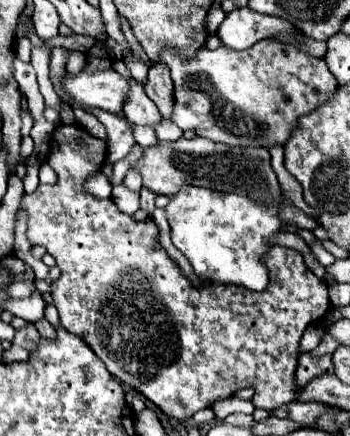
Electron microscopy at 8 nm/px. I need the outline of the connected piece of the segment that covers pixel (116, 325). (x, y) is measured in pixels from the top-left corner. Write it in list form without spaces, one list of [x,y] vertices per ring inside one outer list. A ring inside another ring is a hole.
[[[57,126],[55,132],[53,132],[53,138],[51,138],[51,150],[47,154],[47,164],[55,170],[57,174],[57,182],[55,184],[41,184],[33,194],[25,194],[23,200],[21,200],[21,208],[27,210],[29,214],[29,230],[27,230],[27,236],[33,244],[41,244],[47,248],[47,252],[57,260],[57,266],[61,268],[61,278],[55,280],[51,286],[53,286],[53,304],[57,306],[59,310],[59,316],[61,316],[61,326],[79,336],[83,342],[87,342],[87,346],[103,360],[105,368],[121,382],[129,384],[131,388],[139,390],[145,398],[149,398],[157,408],[161,408],[167,416],[171,418],[179,418],[179,420],[187,420],[191,418],[197,410],[203,410],[207,406],[211,406],[211,402],[215,402],[217,398],[227,398],[231,396],[235,390],[241,390],[241,388],[253,388],[255,394],[251,398],[253,406],[255,408],[263,408],[263,410],[273,410],[273,408],[279,408],[281,404],[287,404],[287,402],[293,402],[297,398],[297,394],[301,392],[301,388],[297,386],[297,380],[295,380],[295,370],[297,370],[297,358],[299,358],[299,342],[301,342],[301,336],[305,332],[305,328],[309,324],[319,324],[327,312],[331,310],[331,300],[329,300],[329,292],[327,292],[327,286],[307,268],[307,264],[303,262],[303,254],[293,250],[293,248],[285,248],[285,246],[271,246],[267,250],[267,254],[263,256],[263,264],[267,266],[269,270],[269,286],[261,292],[255,292],[255,290],[247,290],[243,286],[237,286],[237,284],[221,284],[221,282],[209,282],[209,284],[203,284],[201,288],[195,288],[191,284],[191,280],[181,272],[181,268],[177,266],[175,260],[169,258],[169,254],[165,252],[165,248],[159,244],[159,226],[153,222],[153,218],[149,220],[143,220],[143,222],[137,222],[133,216],[121,212],[113,200],[101,200],[101,198],[95,198],[91,196],[89,192],[85,192],[83,184],[89,176],[95,176],[101,172],[101,166],[105,162],[105,156],[107,156],[107,144],[89,136],[85,132],[85,128],[81,126]]]

